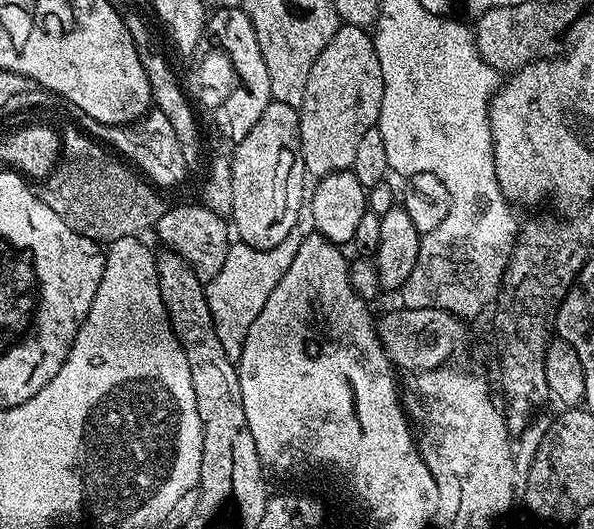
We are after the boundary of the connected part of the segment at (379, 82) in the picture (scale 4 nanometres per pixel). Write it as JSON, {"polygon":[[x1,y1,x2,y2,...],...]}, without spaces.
{"polygon":[[346,23,327,41,323,53,311,65,307,94,299,109,301,156,310,176,320,177,348,171,355,161,359,140,367,129,377,126,383,105,383,69,379,65,373,35,364,27]]}

